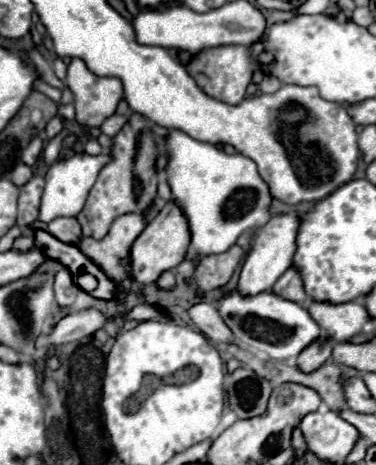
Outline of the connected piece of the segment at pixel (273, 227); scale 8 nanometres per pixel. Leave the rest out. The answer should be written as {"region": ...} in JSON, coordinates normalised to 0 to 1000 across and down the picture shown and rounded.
{"region":[[[745,458],[729,462],[702,488],[681,497],[681,510],[670,518],[665,544],[649,557],[638,604],[633,604],[633,626],[638,634],[686,634],[691,626],[718,626],[734,600],[777,570],[777,548],[787,540],[787,501],[793,501],[798,471],[793,462],[771,458]]]}

